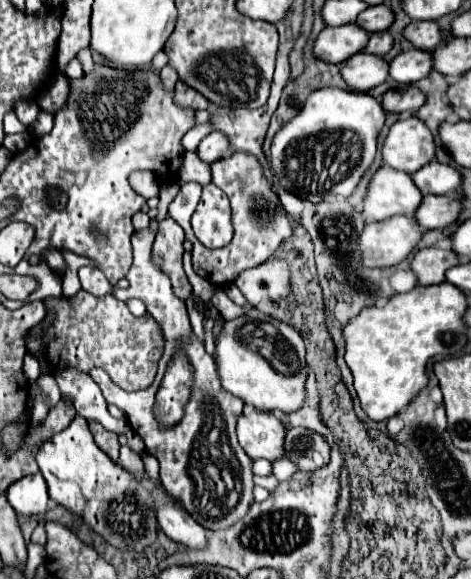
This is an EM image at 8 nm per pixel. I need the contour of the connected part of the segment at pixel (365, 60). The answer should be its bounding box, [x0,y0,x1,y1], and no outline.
[342,53,388,93]

